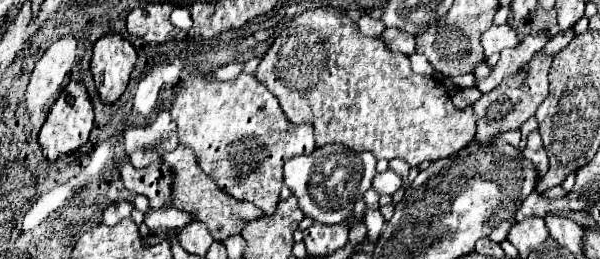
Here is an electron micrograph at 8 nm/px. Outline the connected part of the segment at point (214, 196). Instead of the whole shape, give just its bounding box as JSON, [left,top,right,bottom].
[163,143,263,241]

